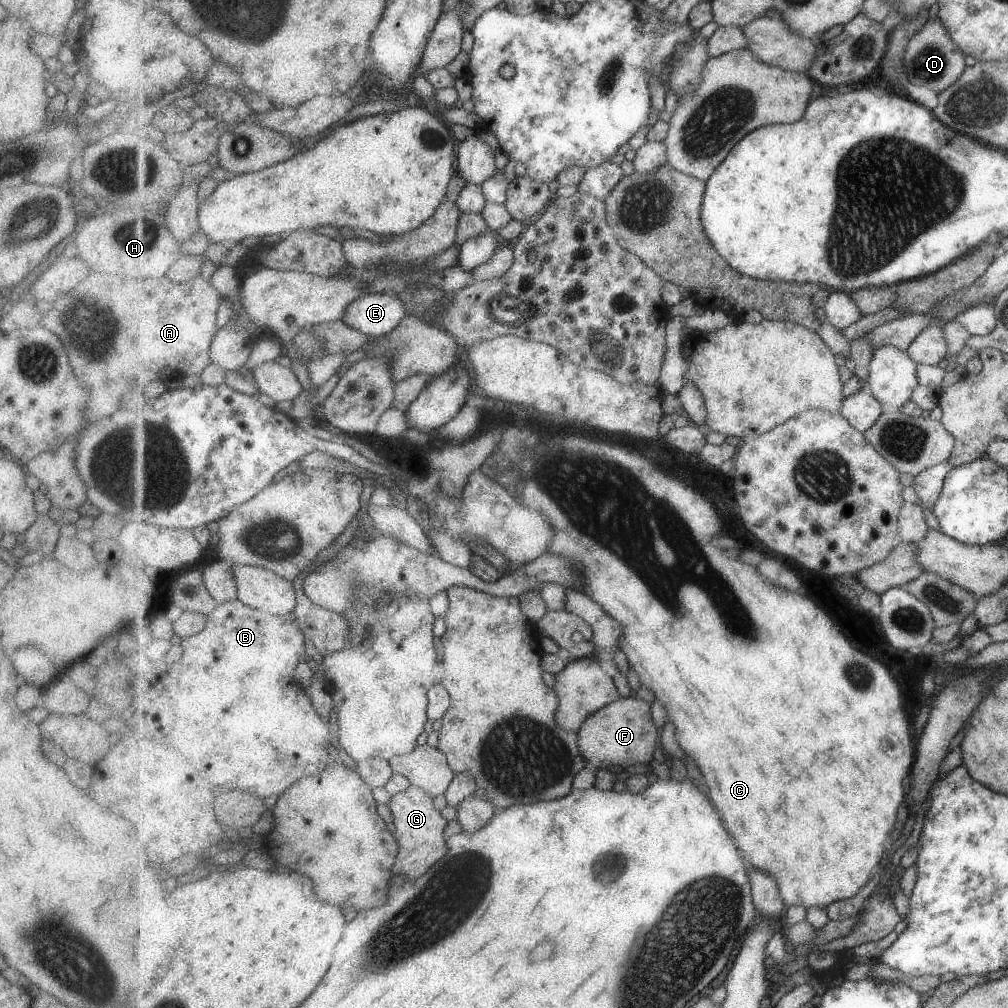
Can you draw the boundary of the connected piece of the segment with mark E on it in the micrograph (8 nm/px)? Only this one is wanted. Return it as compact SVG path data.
M365 293L353 301L343 320L368 334L380 337L395 330L408 312L400 298L391 293Z

